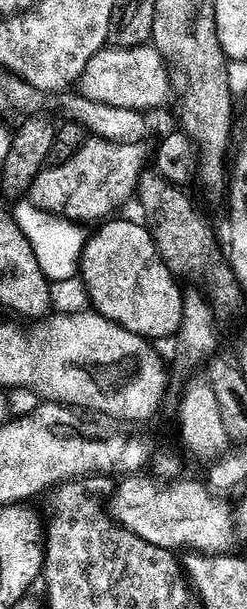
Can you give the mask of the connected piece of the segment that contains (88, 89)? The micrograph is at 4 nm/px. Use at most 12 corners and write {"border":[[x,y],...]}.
{"border":[[152,44],[106,48],[79,94],[111,108],[161,110],[170,67]]}

